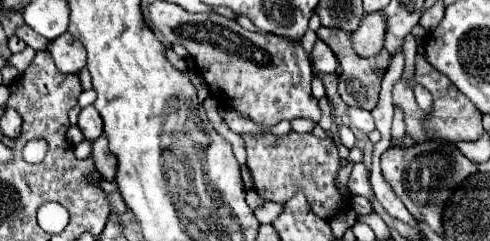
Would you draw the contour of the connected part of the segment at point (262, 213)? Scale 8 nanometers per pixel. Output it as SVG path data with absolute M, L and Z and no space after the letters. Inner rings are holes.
M266 201L265 204L254 210L260 224L271 224L282 212L283 204Z

